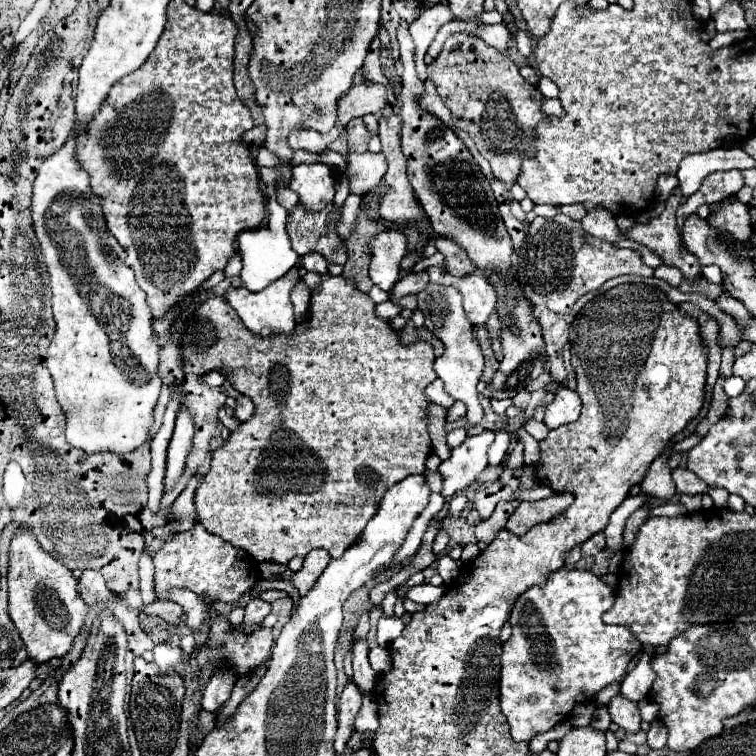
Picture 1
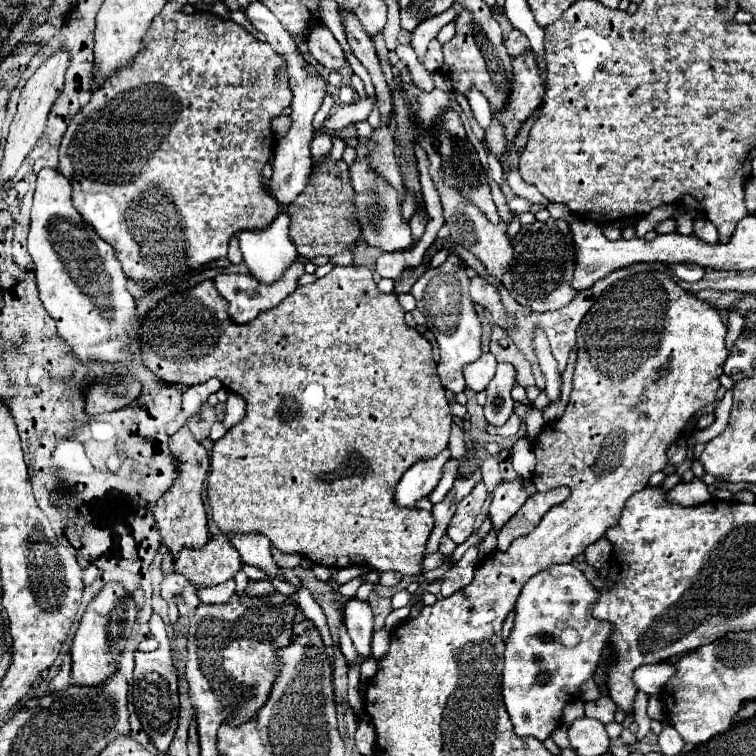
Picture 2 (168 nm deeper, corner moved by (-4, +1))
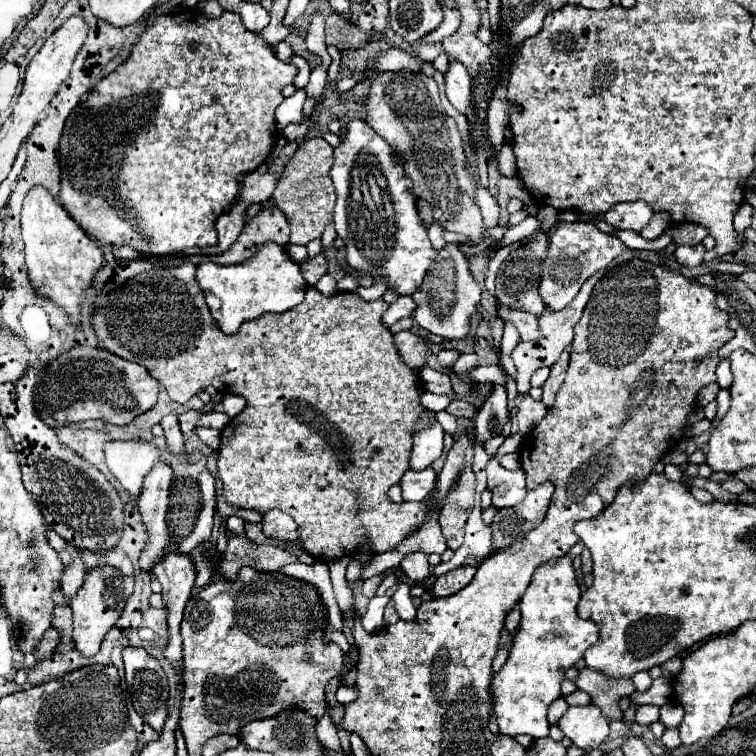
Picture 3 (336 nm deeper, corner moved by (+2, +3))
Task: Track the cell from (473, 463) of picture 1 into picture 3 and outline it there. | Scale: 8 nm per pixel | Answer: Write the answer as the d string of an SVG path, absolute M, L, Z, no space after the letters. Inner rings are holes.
M426 467L424 471L406 471L400 487L404 501L424 501L436 483L436 471L432 467Z

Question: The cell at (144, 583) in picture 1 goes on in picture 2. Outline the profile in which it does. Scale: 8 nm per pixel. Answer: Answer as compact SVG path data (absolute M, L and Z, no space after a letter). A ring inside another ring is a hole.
M152 615L150 619L150 631L152 635L158 639L160 647L156 651L150 653L142 653L136 651L136 667L134 667L134 707L138 713L138 719L142 721L144 731L148 733L148 737L154 741L154 745L158 747L160 753L168 751L168 745L176 733L176 725L178 725L178 671L172 663L172 655L170 655L170 639L166 635L166 625L162 623L162 619L158 615Z

